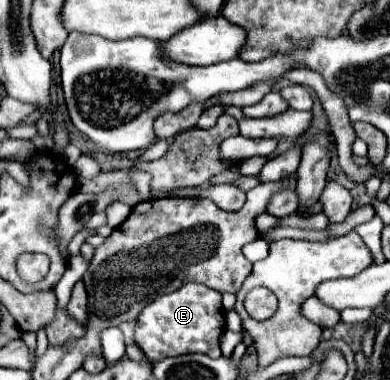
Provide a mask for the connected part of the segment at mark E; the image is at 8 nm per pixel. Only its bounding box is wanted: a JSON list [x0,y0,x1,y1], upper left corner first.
[135,283,225,363]

